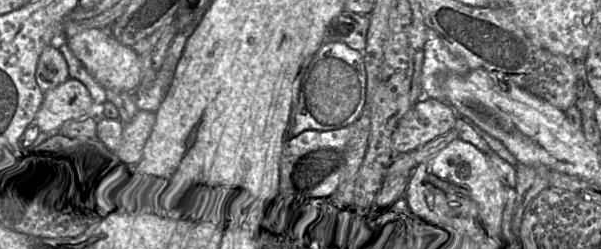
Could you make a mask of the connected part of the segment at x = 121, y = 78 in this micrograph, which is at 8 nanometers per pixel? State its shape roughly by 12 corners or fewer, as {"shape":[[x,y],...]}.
{"shape":[[108,30],[63,37],[105,89],[135,91],[140,60]]}

